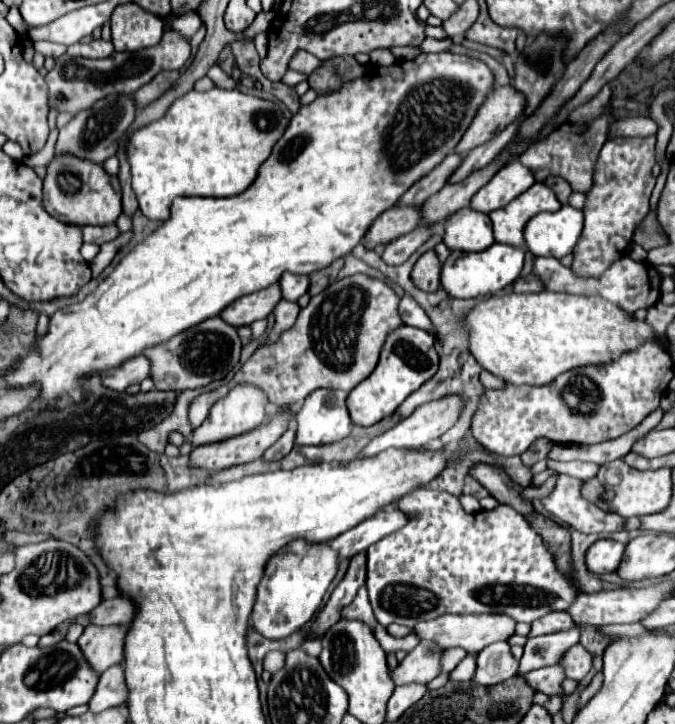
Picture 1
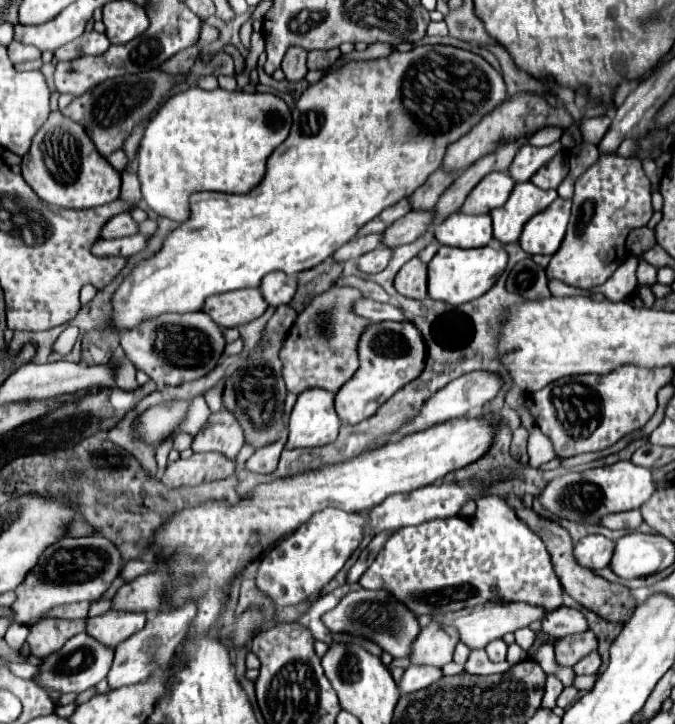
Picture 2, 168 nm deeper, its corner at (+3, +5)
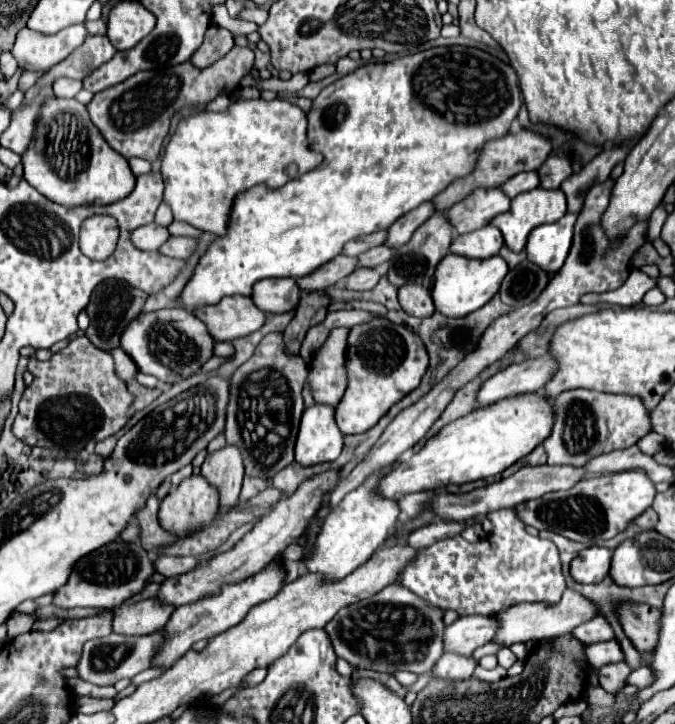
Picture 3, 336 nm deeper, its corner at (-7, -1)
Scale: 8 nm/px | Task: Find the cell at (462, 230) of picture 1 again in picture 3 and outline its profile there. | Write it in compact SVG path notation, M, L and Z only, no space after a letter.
M488 224L470 234L456 236L450 244L450 252L462 254L466 258L488 258L488 256L498 254L502 244L504 244L502 232L498 228L494 228L492 224Z

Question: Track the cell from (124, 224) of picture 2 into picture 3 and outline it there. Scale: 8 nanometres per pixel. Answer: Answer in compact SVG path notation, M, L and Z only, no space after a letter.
M156 222L140 226L132 232L132 242L140 250L158 250L168 238L170 238L168 228L156 224Z

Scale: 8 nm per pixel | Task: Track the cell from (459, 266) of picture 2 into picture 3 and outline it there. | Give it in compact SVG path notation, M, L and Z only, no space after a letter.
M446 254L436 268L434 284L432 284L432 300L436 304L436 310L448 318L468 316L470 312L482 308L498 292L506 272L508 272L508 264L504 262L502 256L472 260L458 254Z

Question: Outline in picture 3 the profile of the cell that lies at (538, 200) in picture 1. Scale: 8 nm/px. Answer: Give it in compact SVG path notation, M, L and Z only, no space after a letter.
M534 188L512 200L506 214L500 214L492 224L502 232L506 246L520 252L526 246L528 234L542 224L560 220L566 214L566 196L562 190Z

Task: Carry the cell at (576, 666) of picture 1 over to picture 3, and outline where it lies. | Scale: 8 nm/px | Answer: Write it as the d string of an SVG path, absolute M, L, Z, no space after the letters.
M618 662L618 664L608 664L608 666L600 668L598 672L600 672L602 688L616 696L626 686L626 678L632 672L632 668L626 662Z

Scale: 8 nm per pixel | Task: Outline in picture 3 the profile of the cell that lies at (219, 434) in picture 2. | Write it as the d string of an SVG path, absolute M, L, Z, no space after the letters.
M226 446L220 452L214 452L202 464L200 476L204 476L210 484L214 484L214 488L218 488L220 496L218 514L228 512L230 508L234 508L234 504L238 504L238 494L244 478L240 450L236 446Z

